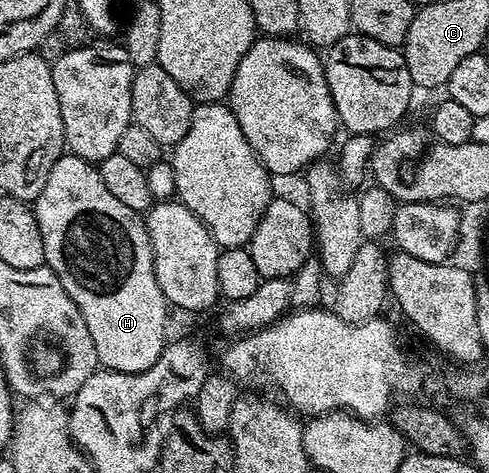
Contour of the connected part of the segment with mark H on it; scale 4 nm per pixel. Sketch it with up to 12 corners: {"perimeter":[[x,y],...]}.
{"perimeter":[[71,153],[34,201],[97,364],[150,369],[170,304],[145,220]]}

